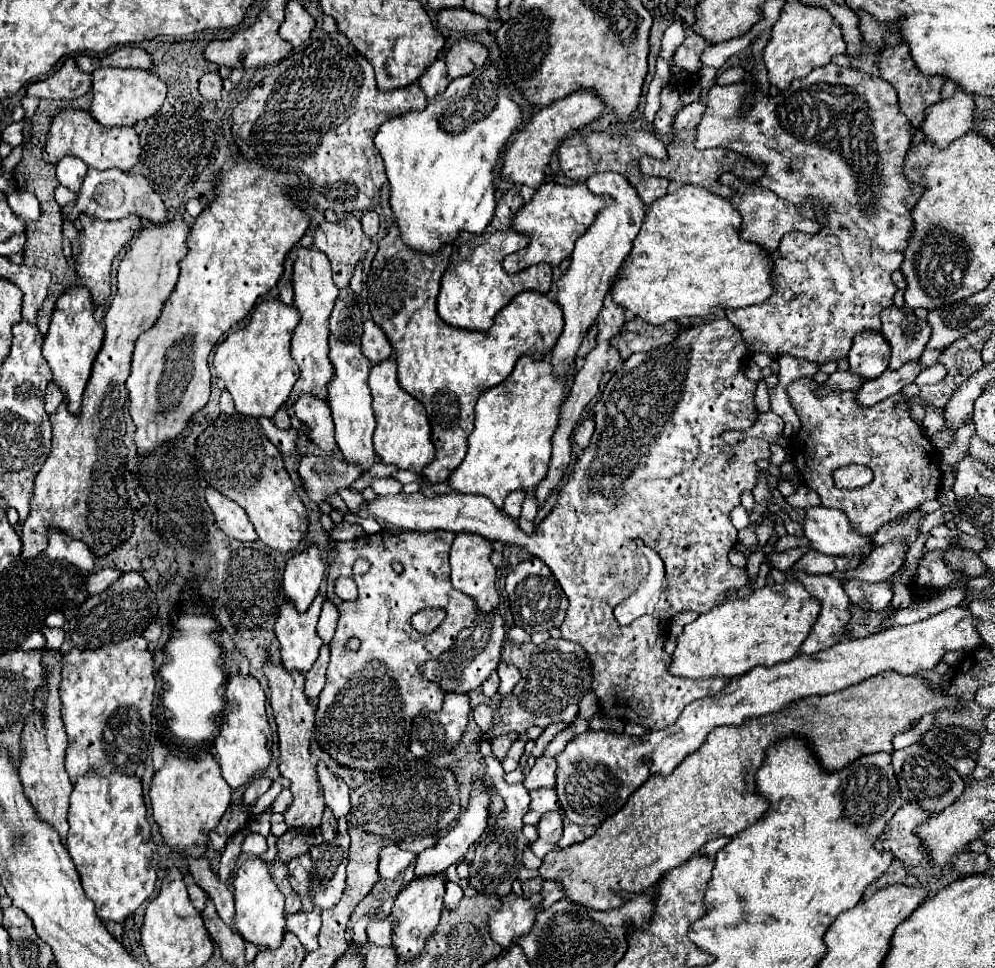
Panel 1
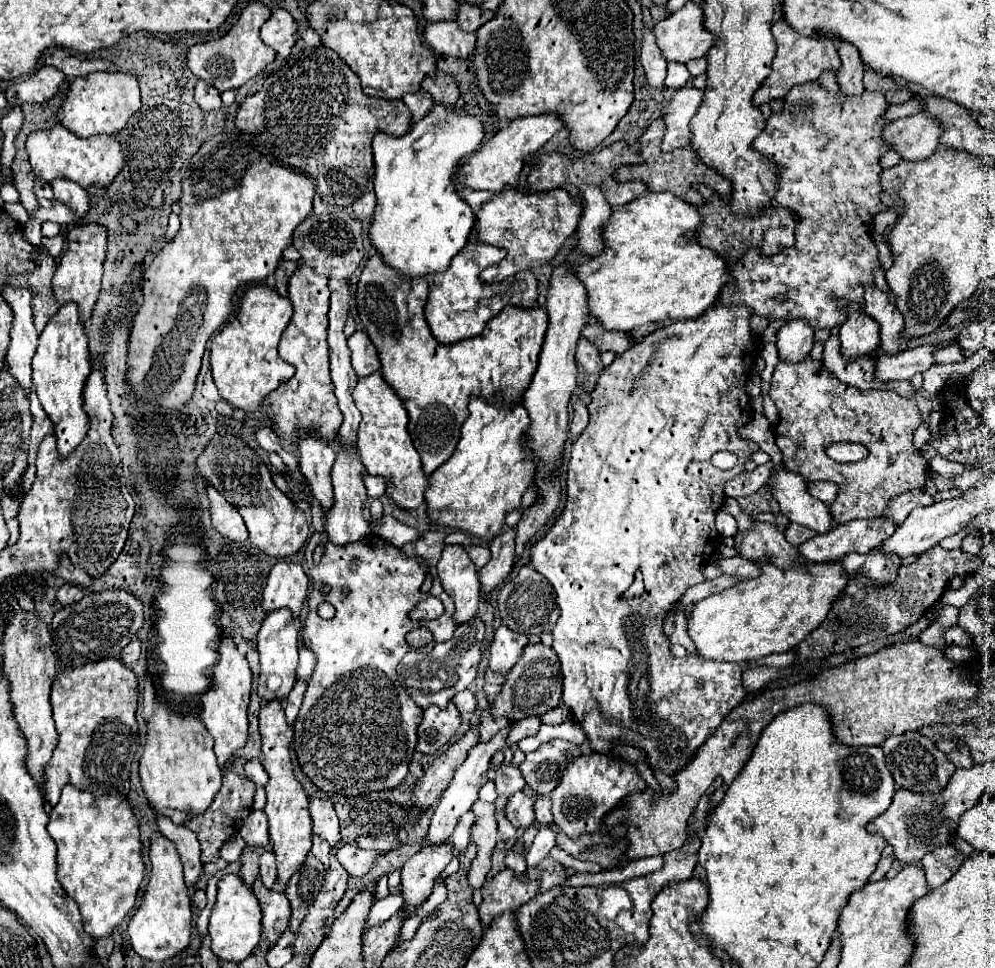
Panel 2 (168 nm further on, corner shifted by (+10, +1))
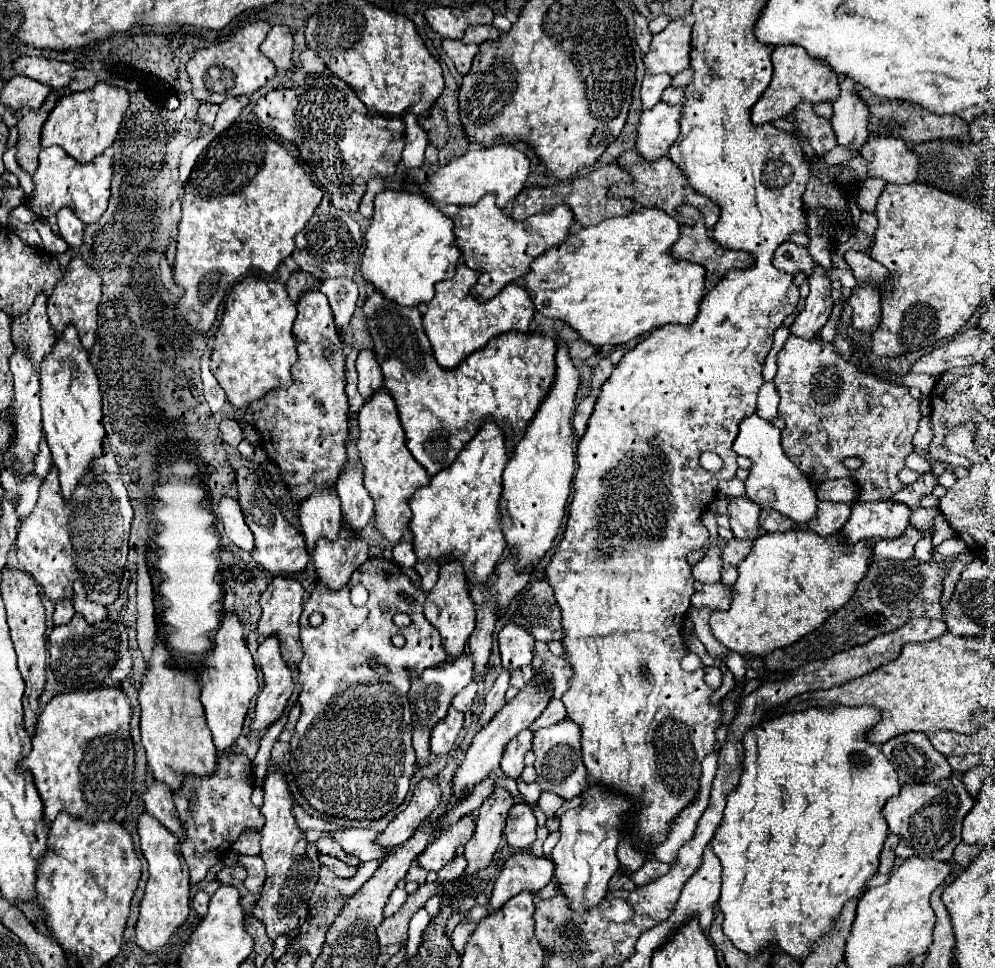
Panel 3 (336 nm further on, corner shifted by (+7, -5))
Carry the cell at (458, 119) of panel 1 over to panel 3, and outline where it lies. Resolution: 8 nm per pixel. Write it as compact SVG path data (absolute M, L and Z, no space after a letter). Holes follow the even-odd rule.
M417 186L407 188L409 192L385 190L375 198L375 212L369 228L365 230L365 252L359 270L363 272L363 278L371 282L375 290L381 292L387 300L393 300L401 306L419 306L433 298L437 282L449 280L455 274L461 252L453 244L453 220L441 216L439 208L425 200Z

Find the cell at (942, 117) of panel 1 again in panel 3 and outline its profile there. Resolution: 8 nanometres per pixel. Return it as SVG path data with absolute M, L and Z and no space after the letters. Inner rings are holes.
M873 138L865 142L861 152L867 162L867 176L881 178L889 184L911 184L917 178L919 158L897 138Z

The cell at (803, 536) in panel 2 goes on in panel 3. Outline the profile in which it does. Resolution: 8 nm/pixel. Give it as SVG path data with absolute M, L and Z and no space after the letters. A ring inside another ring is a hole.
M819 500L817 502L817 516L815 520L809 522L809 530L829 536L841 530L851 514L849 504L839 504L839 502L829 502L829 500Z

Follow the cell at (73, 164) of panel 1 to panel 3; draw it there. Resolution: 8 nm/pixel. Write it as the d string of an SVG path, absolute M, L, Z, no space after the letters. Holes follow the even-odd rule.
M63 208L57 214L59 220L59 236L69 244L69 246L81 246L83 244L83 224L77 220L75 212L69 212L69 208Z

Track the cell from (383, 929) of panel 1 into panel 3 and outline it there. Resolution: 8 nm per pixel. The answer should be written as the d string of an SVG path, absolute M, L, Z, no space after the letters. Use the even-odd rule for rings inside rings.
M397 886L395 890L393 890L393 894L389 896L389 902L387 902L387 906L385 906L385 916L393 916L399 908L401 908L401 904L407 900L407 892L405 892L405 888L403 886Z

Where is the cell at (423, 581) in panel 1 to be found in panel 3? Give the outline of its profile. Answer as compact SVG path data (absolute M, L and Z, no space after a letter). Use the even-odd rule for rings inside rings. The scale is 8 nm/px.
M369 558L365 564L361 564L361 568L353 574L353 580L349 580L349 584L345 588L341 588L341 592L311 592L309 600L305 602L303 606L303 614L301 614L301 642L303 642L303 660L301 660L301 666L299 666L299 686L301 686L301 692L299 692L299 698L297 698L297 704L301 706L301 716L299 716L299 722L295 726L295 734L291 738L291 772L297 780L297 786L299 786L299 792L303 794L303 798L321 814L327 814L327 816L333 816L333 818L349 818L349 820L379 820L383 818L385 814L393 812L395 808L401 806L401 802L405 800L405 796L409 794L409 782L411 782L411 776L413 776L413 768L415 768L415 756L413 756L413 746L411 746L411 734L413 734L413 728L411 728L411 710L409 710L409 700L407 700L407 692L411 688L411 674L413 676L421 676L421 672L425 668L433 668L437 664L441 664L445 660L445 650L443 650L443 644L441 644L441 638L437 636L437 630L423 618L421 614L421 608L425 604L425 592L423 590L417 590L413 586L413 582L409 580L409 576L405 576L399 566L395 562L389 562L385 558ZM353 584L363 584L367 590L369 590L369 600L365 606L357 608L351 604L349 600L349 588ZM401 594L405 596L411 596L413 600L407 604L407 600L401 598ZM313 612L321 612L323 614L323 624L319 628L311 628L307 618L309 614ZM397 612L405 612L409 618L411 618L411 624L405 626L405 628L397 628L391 618L393 614ZM395 634L403 634L405 636L405 646L403 648L395 648L391 644L391 636ZM371 656L377 656L379 662L387 664L389 668L389 674L385 678L381 678L375 670L371 670L369 666L369 658Z

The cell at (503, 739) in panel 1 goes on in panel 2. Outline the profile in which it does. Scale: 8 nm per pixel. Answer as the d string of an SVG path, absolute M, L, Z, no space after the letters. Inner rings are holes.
M486 710L480 718L480 740L482 742L488 742L490 738L494 738L502 728L508 726L508 720L506 718L490 718L490 712Z

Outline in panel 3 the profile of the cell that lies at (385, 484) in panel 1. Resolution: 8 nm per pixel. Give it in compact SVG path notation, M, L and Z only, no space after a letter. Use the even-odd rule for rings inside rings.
M341 530L337 544L325 544L325 540L319 540L313 552L315 580L333 592L347 586L351 574L369 560L369 546L363 536L353 536L351 542L347 538L349 532Z

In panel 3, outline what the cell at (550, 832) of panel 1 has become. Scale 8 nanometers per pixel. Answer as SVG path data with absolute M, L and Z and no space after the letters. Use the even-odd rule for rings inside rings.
M543 792L537 804L547 814L547 818L551 818L551 816L557 816L561 812L561 808L565 804L565 798L561 798L561 796L553 794L553 792Z

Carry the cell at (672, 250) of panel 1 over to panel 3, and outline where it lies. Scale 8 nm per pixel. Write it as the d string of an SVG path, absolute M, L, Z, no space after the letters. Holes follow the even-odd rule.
M641 208L641 210L635 210L631 212L629 216L619 216L619 218L609 218L609 220L603 220L595 226L587 226L587 228L581 228L577 230L575 234L567 236L567 240L555 248L549 248L547 252L543 252L541 256L537 256L529 268L529 272L525 274L525 290L529 292L533 304L535 304L535 310L541 312L543 316L547 318L553 318L553 320L563 320L567 322L583 342L595 346L595 348L601 348L605 344L609 346L623 346L623 344L629 344L629 340L633 338L639 338L655 328L661 328L665 324L689 324L691 320L695 320L697 316L697 308L699 308L699 300L703 298L705 294L705 268L699 268L699 264L685 264L681 260L673 260L669 258L669 248L673 246L673 242L677 240L679 236L679 224L669 218L669 214L661 214L657 208Z

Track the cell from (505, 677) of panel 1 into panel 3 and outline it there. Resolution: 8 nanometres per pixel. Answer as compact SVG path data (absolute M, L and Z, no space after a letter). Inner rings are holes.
M507 622L499 632L499 650L503 668L515 670L531 664L535 654L535 638L517 622Z

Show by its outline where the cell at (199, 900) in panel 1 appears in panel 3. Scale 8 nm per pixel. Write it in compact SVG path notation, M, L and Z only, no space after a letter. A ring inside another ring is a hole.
M203 890L197 892L195 898L193 898L193 902L191 902L193 910L195 910L199 916L205 916L205 912L207 912L207 904L209 904L209 894L203 892Z

